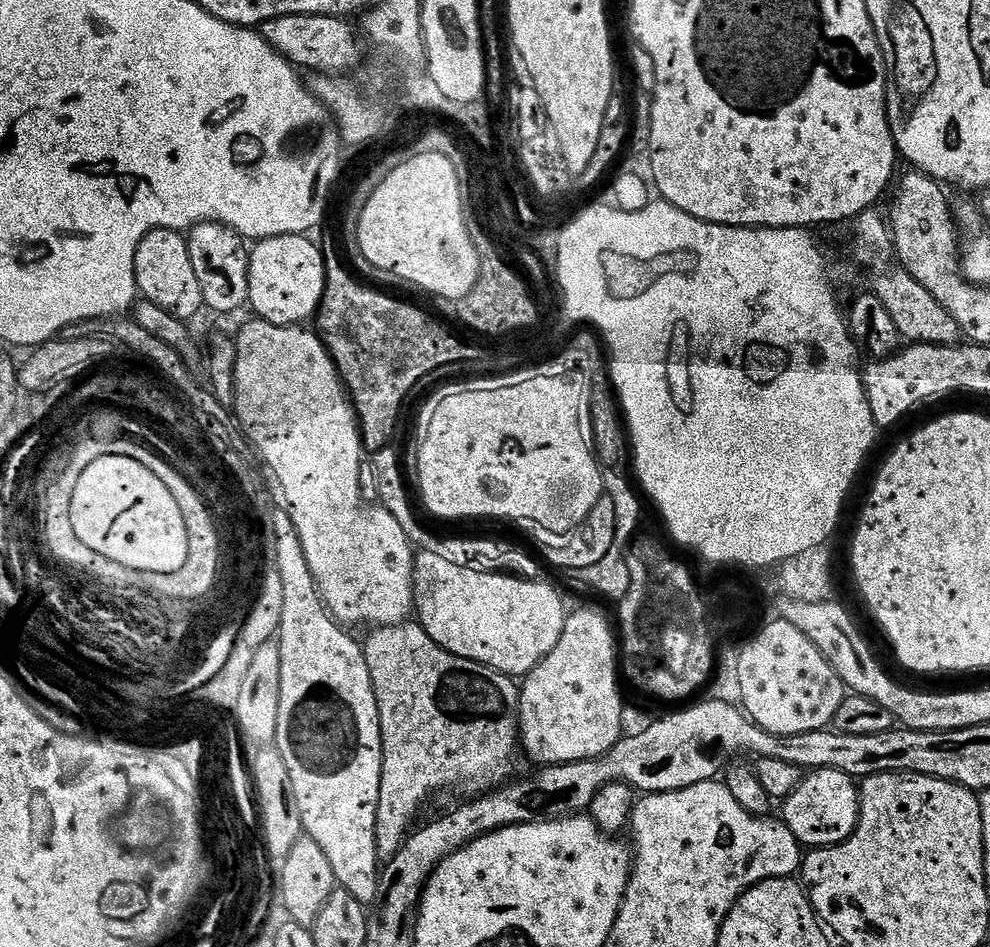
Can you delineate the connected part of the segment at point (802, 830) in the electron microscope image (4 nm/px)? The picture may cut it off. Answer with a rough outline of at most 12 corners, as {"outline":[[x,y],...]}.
{"outline":[[831,766],[783,801],[809,849],[849,840],[860,821],[853,777]]}

